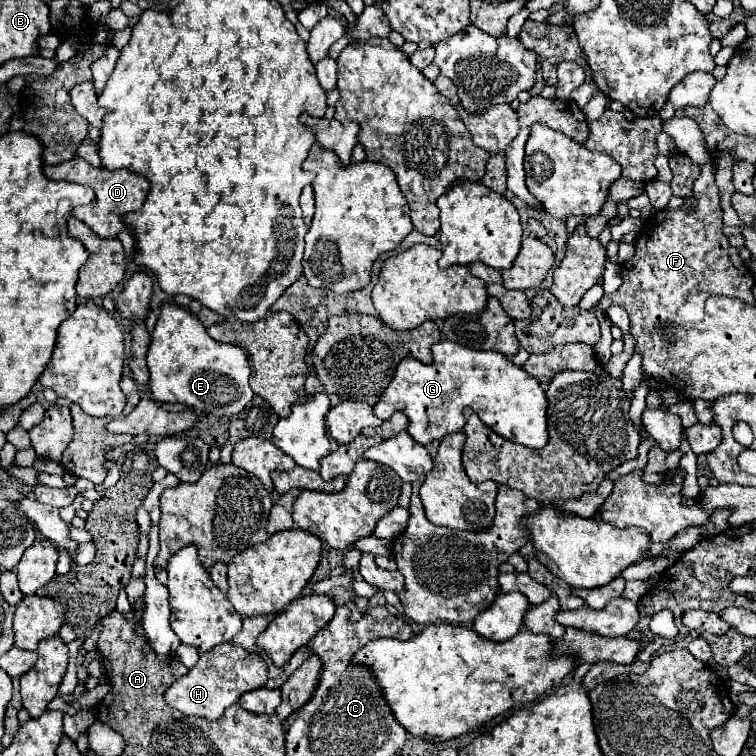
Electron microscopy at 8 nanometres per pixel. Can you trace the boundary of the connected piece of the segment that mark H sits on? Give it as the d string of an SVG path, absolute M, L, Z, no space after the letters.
M223 643L203 653L197 665L191 667L187 675L179 677L165 691L165 703L185 715L197 715L215 721L223 715L223 711L229 705L237 703L243 693L259 689L265 683L267 683L267 665L257 653L249 653L233 643Z

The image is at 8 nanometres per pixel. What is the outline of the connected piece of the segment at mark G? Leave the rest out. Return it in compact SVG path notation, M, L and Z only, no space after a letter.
M447 339L437 341L431 347L431 351L433 351L433 363L429 363L429 365L423 365L421 361L415 361L409 357L401 359L391 383L381 393L379 401L375 405L371 405L373 413L379 419L389 419L395 411L405 413L409 419L409 427L407 427L409 435L417 443L427 445L427 443L443 439L449 433L459 431L465 425L463 409L473 407L475 413L481 417L481 421L491 425L491 429L495 433L499 433L501 437L515 441L519 445L531 447L531 449L541 449L547 445L547 417L545 417L547 399L545 399L545 391L541 389L541 385L535 377L531 377L527 371L523 371L521 367L511 363L505 355L499 355L495 351L475 351L475 349L463 347L463 345L447 341Z

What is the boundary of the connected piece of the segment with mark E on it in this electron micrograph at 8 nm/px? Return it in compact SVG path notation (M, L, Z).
M163 303L151 345L147 351L147 367L151 373L149 389L159 403L185 403L197 411L211 415L235 415L251 399L249 387L251 365L247 353L231 343L217 343L205 331L205 325L189 309Z

